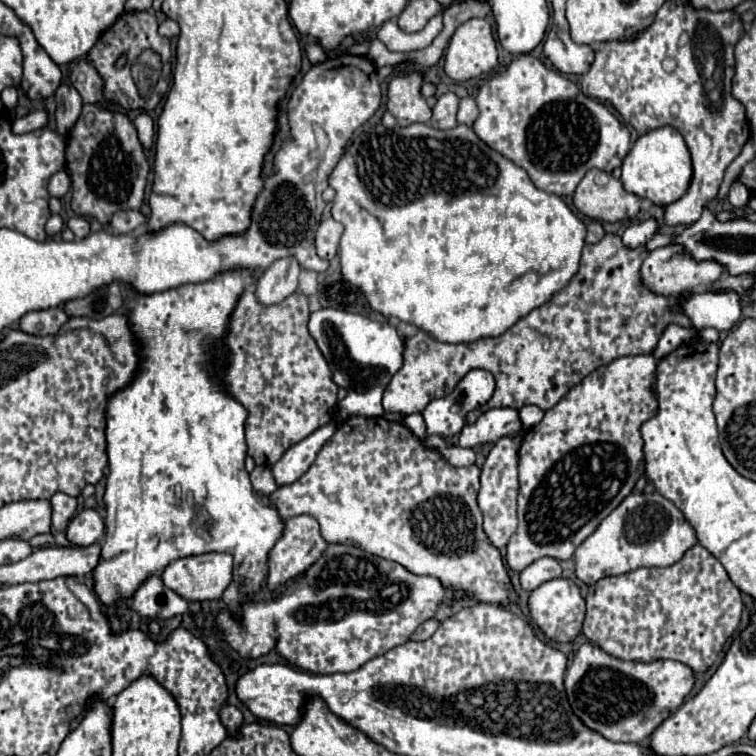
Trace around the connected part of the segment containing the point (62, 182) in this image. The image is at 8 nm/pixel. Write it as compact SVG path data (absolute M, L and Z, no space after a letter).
M64 169L58 171L58 173L50 179L48 191L50 191L52 197L64 197L64 195L70 191L70 177L68 177L68 173L66 173Z

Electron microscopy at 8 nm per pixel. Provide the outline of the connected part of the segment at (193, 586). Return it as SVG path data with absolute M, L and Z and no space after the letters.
M202 553L194 557L182 557L172 561L164 573L162 581L166 587L176 591L186 601L218 601L222 599L222 593L234 579L234 567L232 567L232 555L230 553Z

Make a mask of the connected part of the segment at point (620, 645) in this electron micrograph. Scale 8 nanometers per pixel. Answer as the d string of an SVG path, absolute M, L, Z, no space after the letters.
M702 545L692 547L682 561L670 567L642 567L618 577L600 579L586 595L586 619L582 633L600 649L622 661L652 663L674 659L688 665L694 673L712 667L722 645L734 635L742 617L742 595L730 581L722 563Z

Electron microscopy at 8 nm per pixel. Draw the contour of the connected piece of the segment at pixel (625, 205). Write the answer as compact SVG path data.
M600 169L588 171L574 193L574 207L582 215L608 223L634 219L640 203L638 195L628 193L618 179Z

